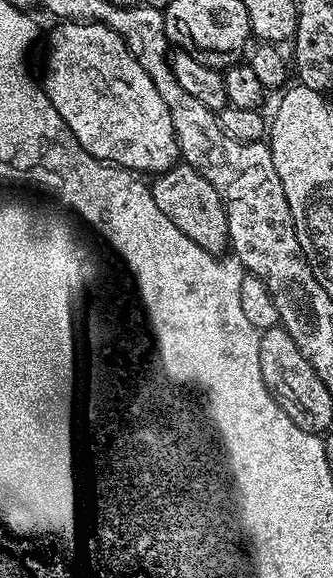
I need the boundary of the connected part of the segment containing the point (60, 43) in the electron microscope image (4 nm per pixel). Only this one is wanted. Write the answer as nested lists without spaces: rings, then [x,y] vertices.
[[[63,22],[58,26],[60,28],[51,36],[47,77],[42,77],[41,87],[79,145],[99,160],[136,174],[158,174],[180,163],[179,143],[173,130],[173,118],[169,118],[169,106],[165,106],[161,94],[157,94],[153,78],[141,70],[141,62],[137,62],[127,43],[112,28],[98,22]]]

